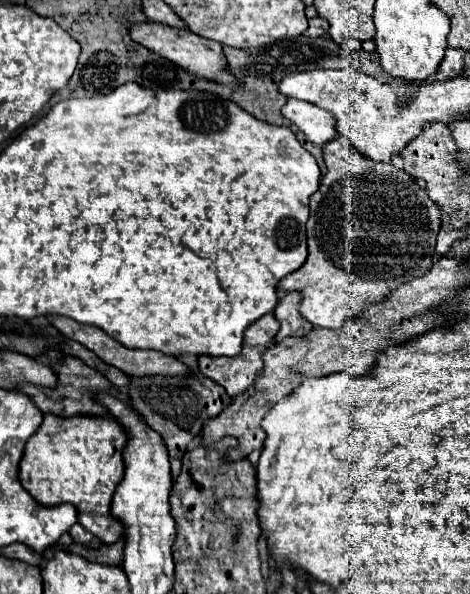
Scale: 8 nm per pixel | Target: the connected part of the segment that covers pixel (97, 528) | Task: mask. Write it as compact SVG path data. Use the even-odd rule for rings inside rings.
M44 414L38 432L26 442L18 476L28 494L44 506L72 504L78 508L78 522L104 544L114 544L122 534L122 522L114 518L111 502L124 476L124 448L128 436L116 420L72 416L60 418Z

